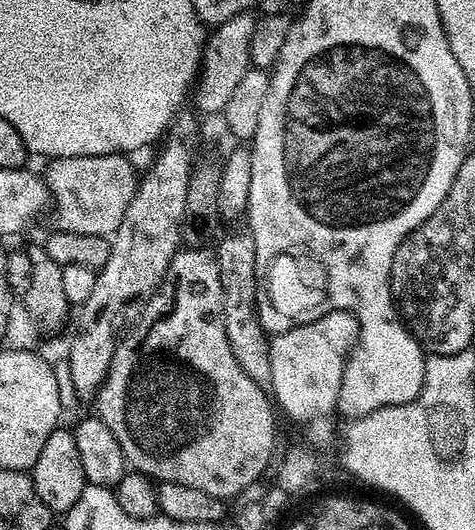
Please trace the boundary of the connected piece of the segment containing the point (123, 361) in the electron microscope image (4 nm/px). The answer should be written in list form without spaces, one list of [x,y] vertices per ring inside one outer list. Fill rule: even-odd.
[[[182,247],[171,258],[171,266],[167,274],[157,287],[155,295],[149,299],[147,306],[141,311],[135,323],[122,335],[117,342],[117,349],[111,358],[111,364],[105,375],[101,388],[95,397],[96,415],[103,422],[107,422],[107,430],[119,438],[119,446],[123,446],[123,454],[126,461],[136,471],[152,478],[157,482],[166,484],[178,484],[179,486],[191,486],[191,490],[203,490],[203,494],[211,494],[215,498],[228,501],[229,496],[240,497],[247,490],[247,486],[258,483],[265,471],[270,471],[269,459],[273,456],[273,447],[277,444],[277,416],[274,401],[266,389],[261,388],[244,373],[235,360],[229,345],[227,333],[224,329],[223,314],[223,289],[220,282],[220,268],[217,265],[217,257],[212,251],[204,252],[201,248]]]

